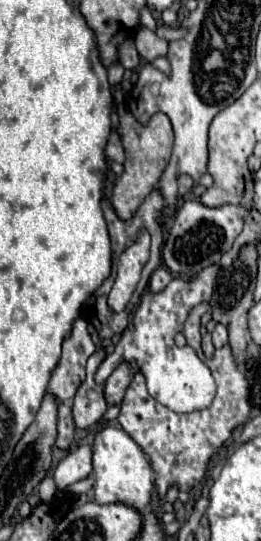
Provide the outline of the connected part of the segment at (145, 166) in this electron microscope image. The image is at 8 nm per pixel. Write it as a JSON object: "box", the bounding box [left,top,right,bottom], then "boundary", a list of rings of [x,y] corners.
{"box":[112,111,174,221],"boundary":[[[118,111],[120,115],[120,139],[126,151],[126,163],[124,163],[124,173],[116,179],[114,183],[114,195],[112,195],[112,205],[116,209],[116,215],[122,221],[128,221],[134,217],[142,201],[152,193],[152,189],[158,185],[160,175],[164,167],[168,165],[172,143],[174,143],[174,133],[170,119],[164,113],[156,113],[146,125],[140,125],[130,111]]]}

